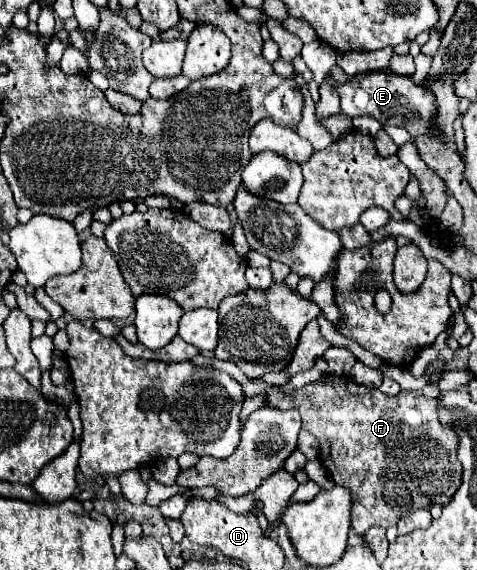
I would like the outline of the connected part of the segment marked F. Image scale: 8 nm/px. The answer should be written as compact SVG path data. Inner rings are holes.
M325 376L291 392L269 388L265 392L265 406L277 410L297 410L301 414L303 430L311 432L319 440L323 468L329 470L335 484L347 486L353 492L351 528L357 534L365 534L371 526L395 526L403 514L417 508L429 508L431 504L445 506L459 488L461 464L455 458L455 432L443 428L435 420L437 396L439 388L435 382L417 392L401 390L397 396L385 396L381 390L363 388L351 376ZM409 444L427 444L427 450L407 450Z

